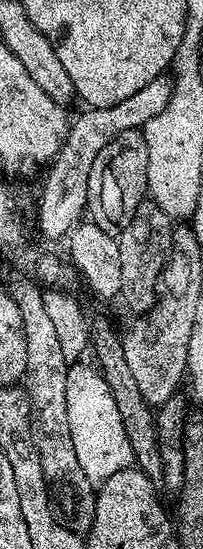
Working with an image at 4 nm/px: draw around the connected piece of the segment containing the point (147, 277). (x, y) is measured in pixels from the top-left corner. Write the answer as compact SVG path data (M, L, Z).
M151 198L144 199L136 210L134 218L121 234L117 235L121 265L121 301L141 316L151 309L155 302L156 284L164 270L169 251L169 221L166 208Z

